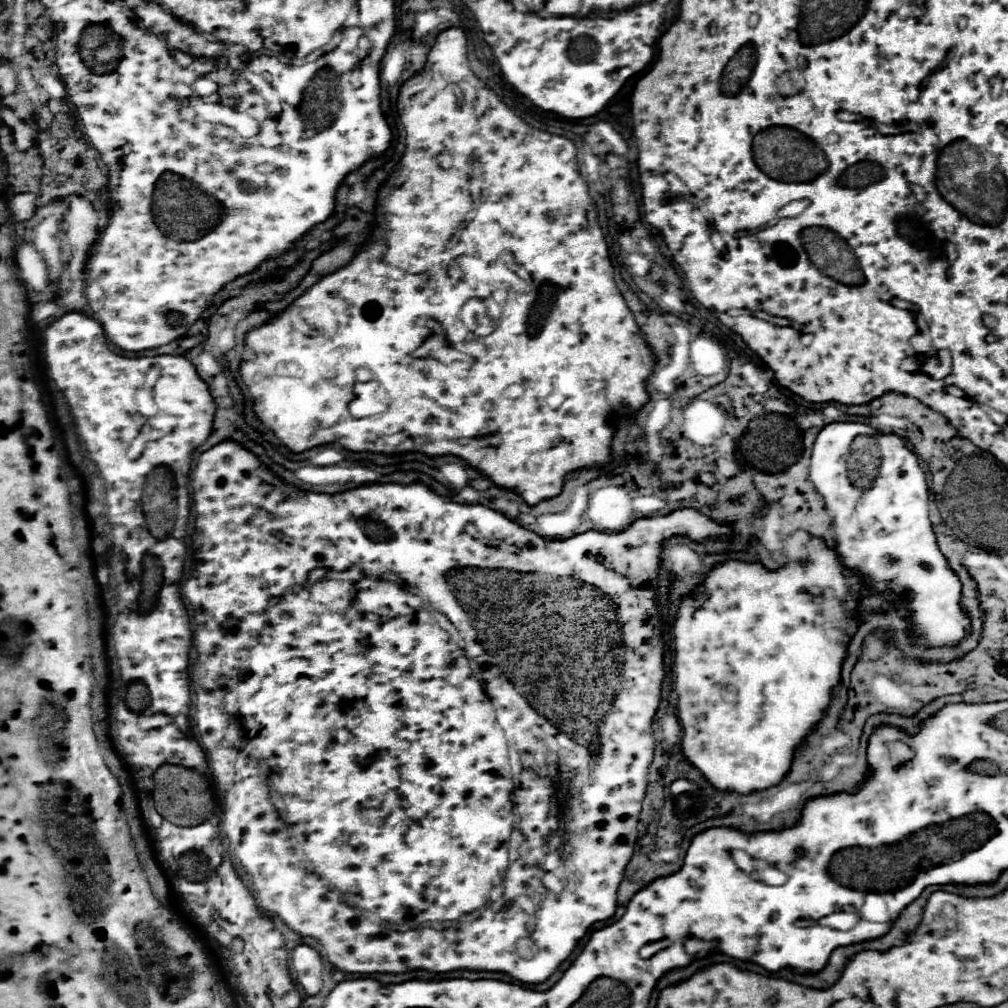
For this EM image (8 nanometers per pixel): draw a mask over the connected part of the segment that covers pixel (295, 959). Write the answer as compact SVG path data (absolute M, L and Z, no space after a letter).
M300 945L292 951L290 971L292 979L300 985L306 995L316 995L322 989L322 959L318 951L308 945Z

